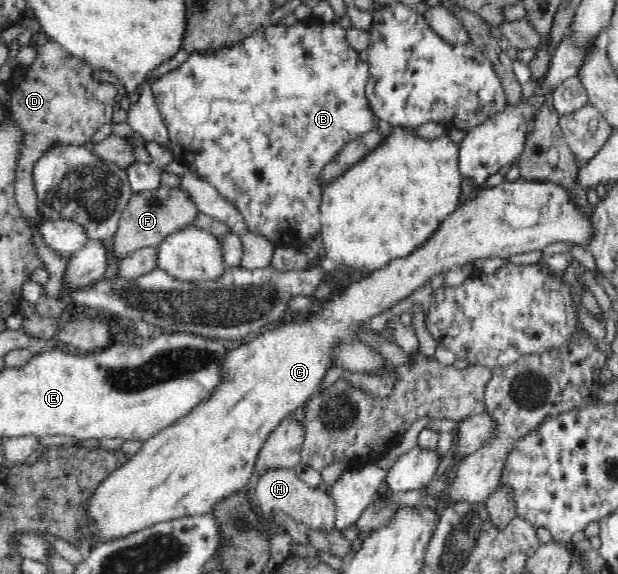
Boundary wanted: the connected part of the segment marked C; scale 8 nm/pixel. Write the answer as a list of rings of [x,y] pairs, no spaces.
[[[523,180],[504,181],[494,187],[478,189],[477,192],[476,199],[460,205],[418,249],[414,249],[414,253],[394,258],[368,277],[350,283],[342,293],[334,295],[330,303],[322,305],[322,309],[310,315],[306,321],[296,319],[292,323],[280,325],[278,329],[266,331],[260,337],[240,345],[238,349],[228,349],[222,353],[224,357],[219,363],[219,382],[211,389],[209,396],[192,406],[178,421],[144,441],[140,449],[105,477],[96,489],[94,497],[89,501],[89,513],[97,526],[100,526],[101,537],[104,538],[101,542],[126,537],[127,534],[158,522],[206,514],[220,498],[242,489],[251,478],[259,451],[271,431],[297,407],[304,406],[312,394],[318,391],[330,367],[330,349],[340,341],[348,344],[348,339],[354,339],[354,325],[368,323],[372,315],[390,309],[420,285],[428,283],[432,275],[442,271],[447,273],[452,267],[460,267],[486,257],[508,258],[518,253],[544,249],[552,243],[580,243],[585,247],[590,241],[592,222],[560,185]]]

